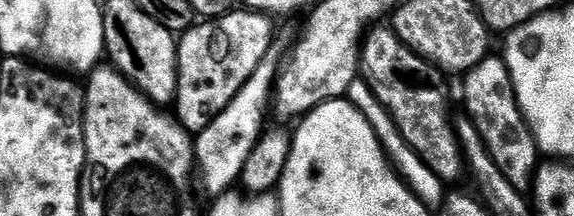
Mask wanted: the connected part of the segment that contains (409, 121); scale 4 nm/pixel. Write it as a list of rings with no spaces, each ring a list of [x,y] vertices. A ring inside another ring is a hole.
[[[373,29],[362,46],[362,74],[368,87],[388,109],[398,132],[422,156],[424,163],[434,172],[452,184],[466,170],[466,159],[456,134],[453,115],[448,115],[448,86],[445,75],[437,70],[420,54],[415,54],[405,42],[400,41],[395,30]]]

